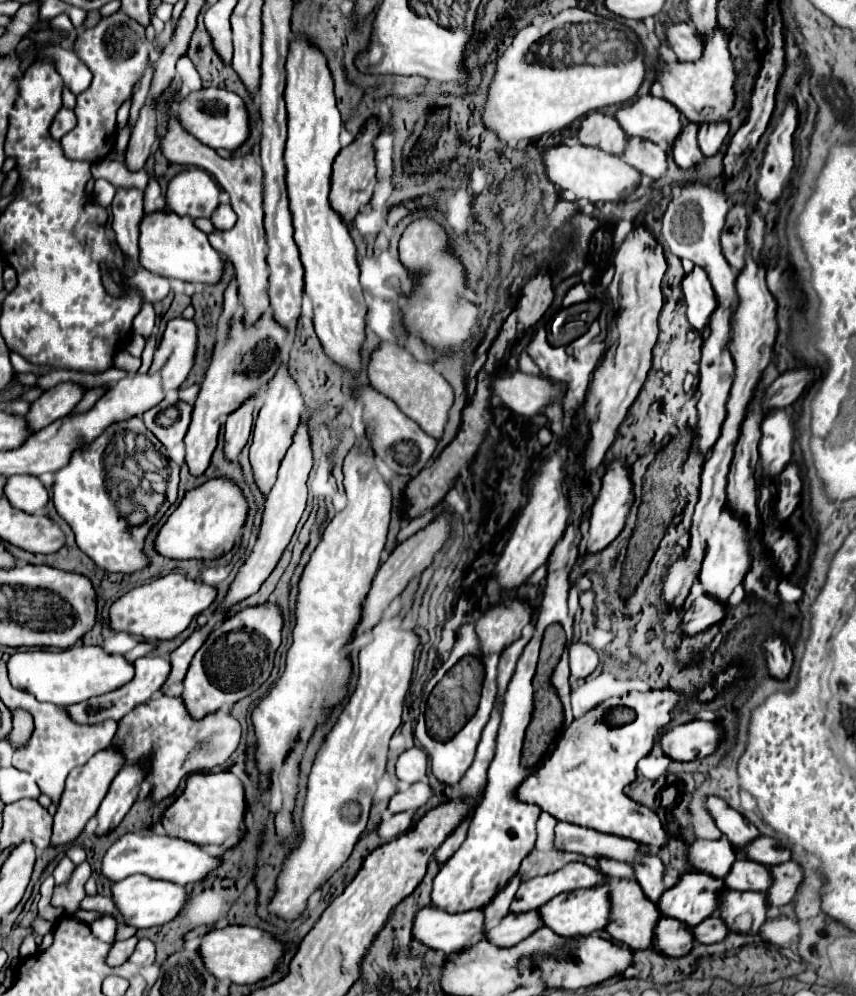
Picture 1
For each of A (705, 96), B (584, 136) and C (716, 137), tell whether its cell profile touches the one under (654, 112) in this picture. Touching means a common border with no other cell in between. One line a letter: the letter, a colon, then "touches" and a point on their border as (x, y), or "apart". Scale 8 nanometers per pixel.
A: touches (675, 106)
B: touches (620, 126)
C: apart

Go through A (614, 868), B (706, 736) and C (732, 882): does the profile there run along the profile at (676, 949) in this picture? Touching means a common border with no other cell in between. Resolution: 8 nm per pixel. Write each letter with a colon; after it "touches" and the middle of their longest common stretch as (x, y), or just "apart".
A: apart
B: apart
C: apart

